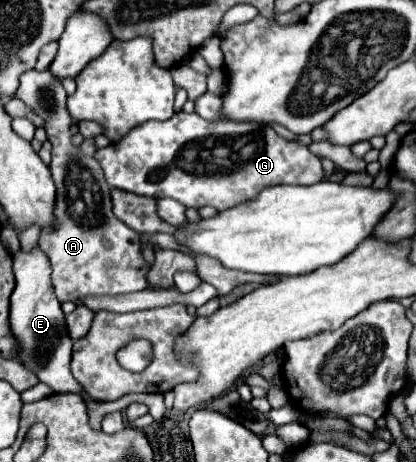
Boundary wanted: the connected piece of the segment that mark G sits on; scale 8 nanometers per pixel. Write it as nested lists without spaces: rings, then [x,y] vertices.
[[[176,112],[164,122],[144,122],[118,144],[96,150],[94,158],[100,162],[110,188],[150,198],[172,198],[192,208],[214,206],[216,210],[226,210],[254,198],[266,186],[310,186],[324,178],[322,162],[308,146],[278,136],[266,124],[206,122],[198,114],[186,112]]]

